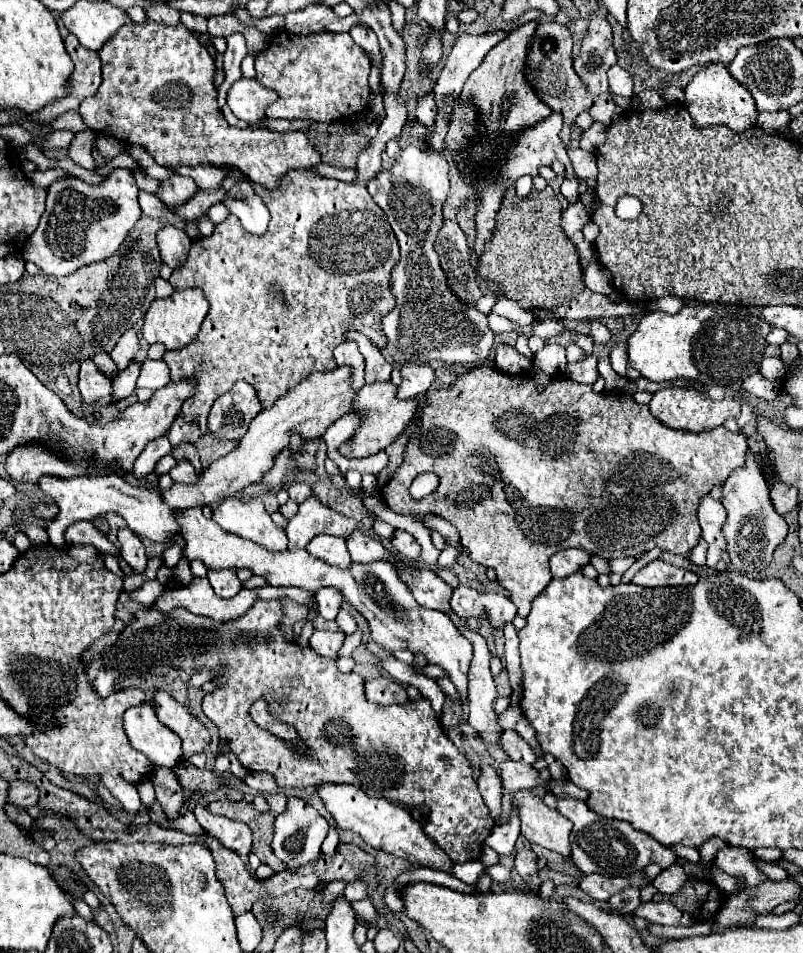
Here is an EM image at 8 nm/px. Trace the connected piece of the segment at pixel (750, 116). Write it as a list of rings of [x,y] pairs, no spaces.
[[[710,64],[702,68],[692,78],[692,82],[684,88],[684,94],[686,94],[686,100],[684,100],[686,110],[690,112],[698,128],[706,128],[712,124],[724,124],[732,128],[734,132],[744,132],[746,128],[756,126],[758,110],[756,110],[754,98],[742,84],[738,84],[738,80],[734,80],[734,76],[728,72],[724,64]]]

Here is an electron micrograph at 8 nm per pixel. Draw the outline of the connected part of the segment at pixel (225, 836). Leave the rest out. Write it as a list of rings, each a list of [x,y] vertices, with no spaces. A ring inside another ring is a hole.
[[[196,804],[194,814],[196,814],[196,820],[200,822],[200,826],[204,830],[208,830],[212,836],[216,836],[222,842],[222,846],[234,850],[242,858],[248,856],[250,844],[252,844],[252,830],[246,824],[234,822],[226,816],[212,814],[212,812],[208,812],[208,808],[204,804]]]

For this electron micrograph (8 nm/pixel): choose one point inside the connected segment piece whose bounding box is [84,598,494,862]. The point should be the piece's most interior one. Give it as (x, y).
(400, 753)

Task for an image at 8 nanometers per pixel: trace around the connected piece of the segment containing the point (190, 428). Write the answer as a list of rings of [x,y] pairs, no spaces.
[[[178,416],[168,432],[168,440],[172,446],[178,446],[180,442],[196,442],[200,438],[200,428],[198,424],[192,422],[186,422],[184,416]]]

